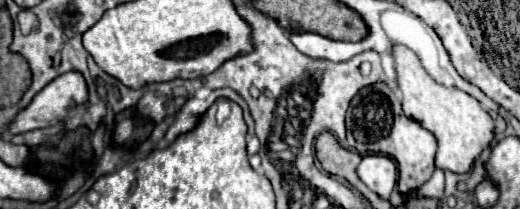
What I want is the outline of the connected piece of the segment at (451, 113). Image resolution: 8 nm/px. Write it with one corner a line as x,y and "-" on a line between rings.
405,46
393,48
395,68
397,68
397,82
403,92
403,112
405,116
419,122
425,130
433,132
437,138
437,156
435,166
441,170
451,170
455,174
465,174
471,170
473,162
479,158
479,154
489,148
491,140
495,138
495,122
493,118
479,106
475,98
469,94
457,90
457,88
445,88
437,84
427,70
423,68
421,60
415,52
411,52

